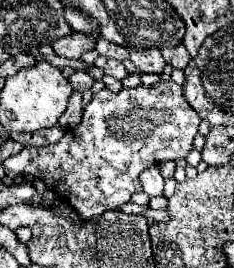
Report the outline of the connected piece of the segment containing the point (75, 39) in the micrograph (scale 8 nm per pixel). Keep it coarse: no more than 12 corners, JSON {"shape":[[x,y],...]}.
{"shape":[[72,32],[52,42],[56,56],[78,60],[96,44],[94,36]]}

